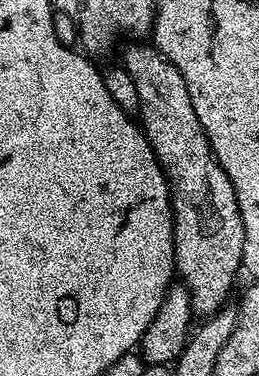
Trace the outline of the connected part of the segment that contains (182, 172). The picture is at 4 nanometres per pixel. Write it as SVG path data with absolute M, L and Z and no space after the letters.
M148 45L130 46L124 53L122 67L130 75L130 79L134 79L138 117L142 122L144 136L148 138L148 146L154 151L156 162L168 181L176 244L176 273L184 276L181 277L182 284L188 288L192 296L193 314L211 315L225 308L227 301L224 300L227 299L236 276L241 276L242 273L242 215L234 183L230 183L230 175L226 175L226 171L218 163L212 144L204 134L202 123L198 123L198 115L194 115L194 103L190 103L186 79L182 79L178 67L174 67L174 63L170 63L170 59L166 59L159 49Z

